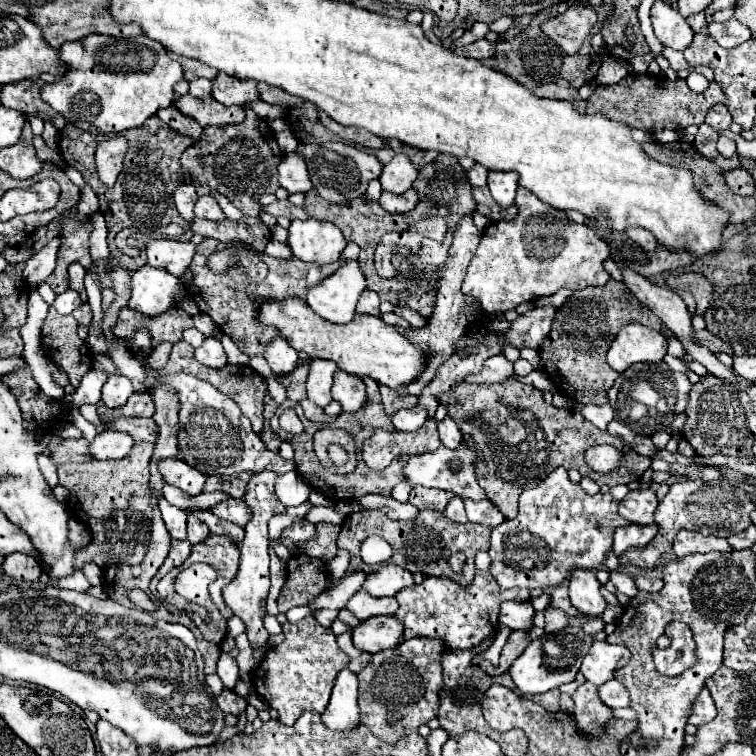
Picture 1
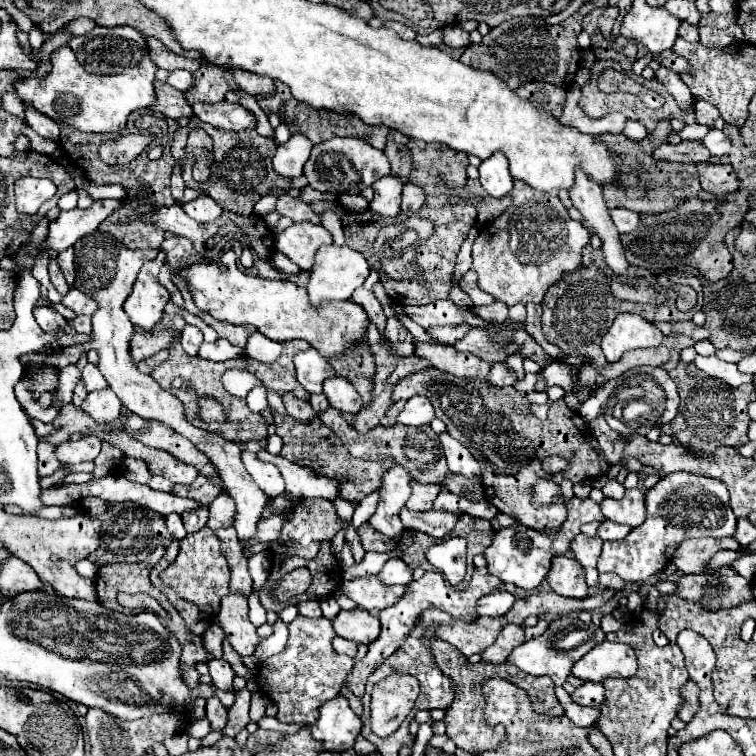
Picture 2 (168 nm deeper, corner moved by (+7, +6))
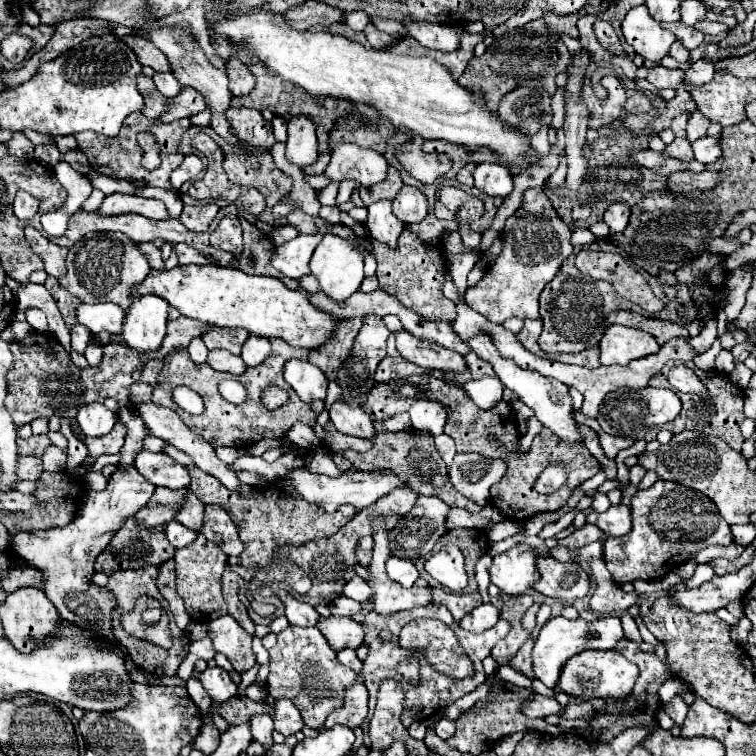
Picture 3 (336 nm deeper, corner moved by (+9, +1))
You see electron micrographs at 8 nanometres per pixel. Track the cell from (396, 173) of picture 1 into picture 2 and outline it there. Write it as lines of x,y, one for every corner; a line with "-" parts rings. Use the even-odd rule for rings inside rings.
387,174
383,178
379,178
373,186
375,198
371,200
369,208
381,216
397,216
401,212
401,190
403,190
403,182
399,182
399,178
395,174

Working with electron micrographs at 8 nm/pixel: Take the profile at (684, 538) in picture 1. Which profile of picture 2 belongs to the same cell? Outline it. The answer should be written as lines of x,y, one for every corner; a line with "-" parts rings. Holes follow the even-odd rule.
691,538
675,548
673,564
681,572
701,572
709,558
719,550
737,550
739,542
733,538

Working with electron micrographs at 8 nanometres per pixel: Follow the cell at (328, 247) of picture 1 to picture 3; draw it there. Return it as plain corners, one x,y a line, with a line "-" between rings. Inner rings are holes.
321,233
297,235
293,241
287,241
273,251
271,265
277,271
281,271
285,277
291,277
291,279
301,279
301,277
309,275
311,273
309,261
321,239
323,239

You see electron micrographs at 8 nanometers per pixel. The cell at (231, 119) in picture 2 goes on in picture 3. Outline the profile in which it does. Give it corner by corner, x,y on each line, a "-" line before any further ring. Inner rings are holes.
229,109
227,119
241,141
257,147
275,143
273,125
265,121
257,109

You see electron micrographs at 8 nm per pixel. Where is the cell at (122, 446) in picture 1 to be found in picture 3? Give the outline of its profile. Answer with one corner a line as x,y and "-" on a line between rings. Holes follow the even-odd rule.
53,445
47,447
45,453
41,455
41,463
43,463
45,471
65,471
67,469
65,459
67,459
67,451
61,451

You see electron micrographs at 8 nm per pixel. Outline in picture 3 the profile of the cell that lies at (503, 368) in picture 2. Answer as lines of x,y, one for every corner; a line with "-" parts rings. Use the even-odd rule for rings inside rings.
483,377
465,383
465,393
475,401
479,409
493,409
501,401
503,385
497,377

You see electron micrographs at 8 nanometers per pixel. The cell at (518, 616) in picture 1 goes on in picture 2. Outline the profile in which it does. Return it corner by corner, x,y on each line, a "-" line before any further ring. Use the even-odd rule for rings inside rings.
493,592
493,594
487,594
483,598
479,598
479,604
477,604
477,612
479,616
505,616
511,606
515,602
515,596
509,594
509,592

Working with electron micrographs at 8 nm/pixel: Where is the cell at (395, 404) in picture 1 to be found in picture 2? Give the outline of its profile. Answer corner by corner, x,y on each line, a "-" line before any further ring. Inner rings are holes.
399,400
399,402
395,402
389,410
387,410
387,414
385,414
385,418
381,420
381,424
383,426
393,426
393,424
397,424
397,420
395,420
395,416
403,410
403,406
405,406
405,402
403,400

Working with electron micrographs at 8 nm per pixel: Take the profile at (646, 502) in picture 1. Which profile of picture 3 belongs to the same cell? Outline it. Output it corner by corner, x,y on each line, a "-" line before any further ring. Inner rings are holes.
613,505
605,513
599,513
597,527
607,537
623,537
631,531
631,509
627,505

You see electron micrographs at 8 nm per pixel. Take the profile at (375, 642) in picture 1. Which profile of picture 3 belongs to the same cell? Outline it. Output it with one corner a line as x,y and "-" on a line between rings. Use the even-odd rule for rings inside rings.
319,617
317,629
321,629
333,651
341,651
345,647
357,649
363,643
363,625
351,617

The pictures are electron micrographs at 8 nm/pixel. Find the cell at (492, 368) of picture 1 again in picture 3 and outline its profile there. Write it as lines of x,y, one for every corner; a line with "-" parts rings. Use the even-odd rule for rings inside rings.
399,331
393,335
395,335
397,351
401,353
401,357
415,365
421,365
425,369
437,369
437,371
463,371
465,369
463,355
451,349
445,349
431,341
417,339
407,331

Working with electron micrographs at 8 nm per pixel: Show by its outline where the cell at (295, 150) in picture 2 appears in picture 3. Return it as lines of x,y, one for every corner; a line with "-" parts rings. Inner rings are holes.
309,117
289,119
289,139
287,139
287,161
297,167
313,165
317,161
317,135
315,125

